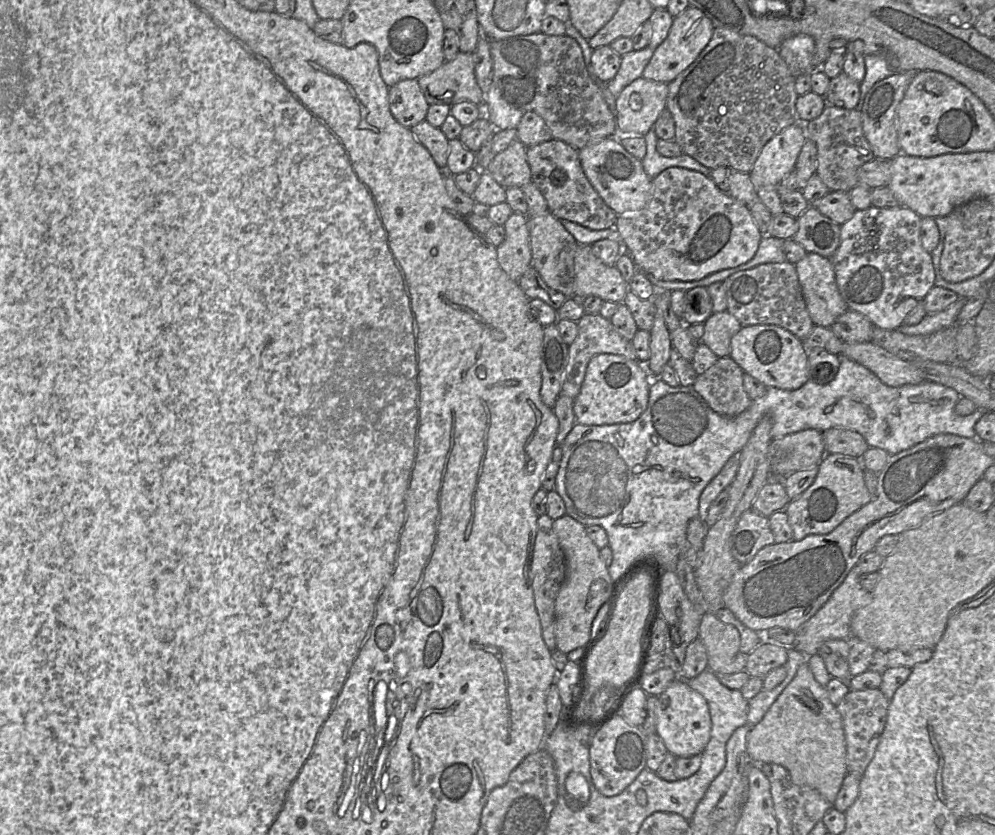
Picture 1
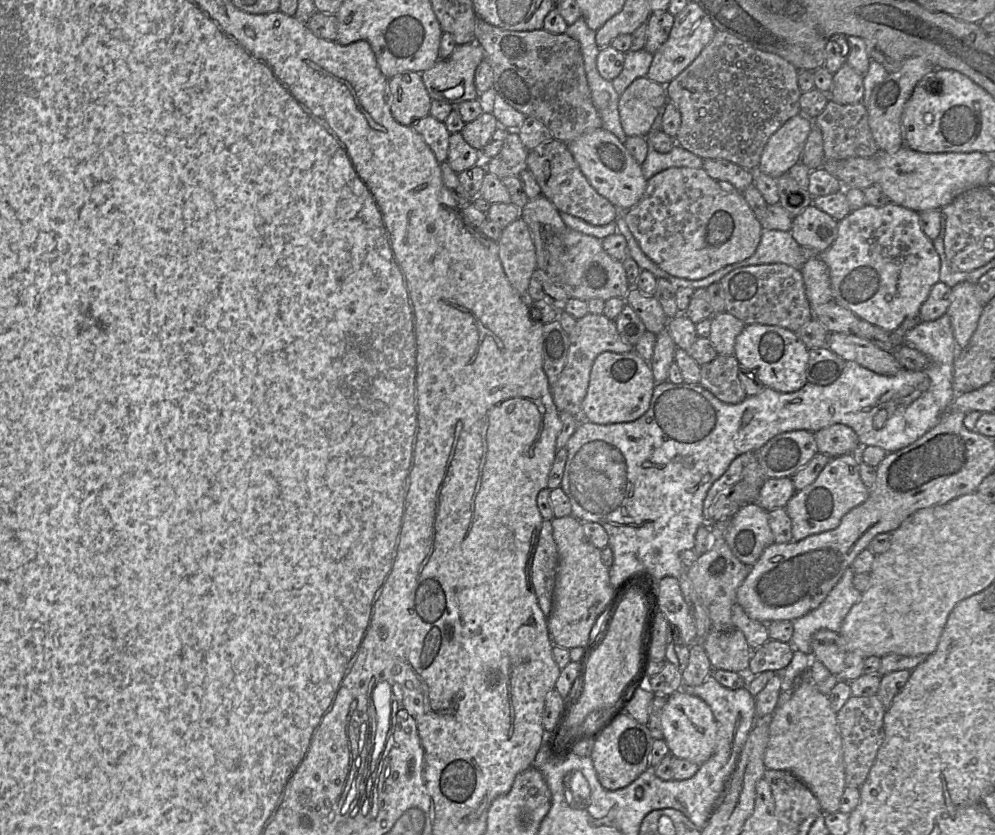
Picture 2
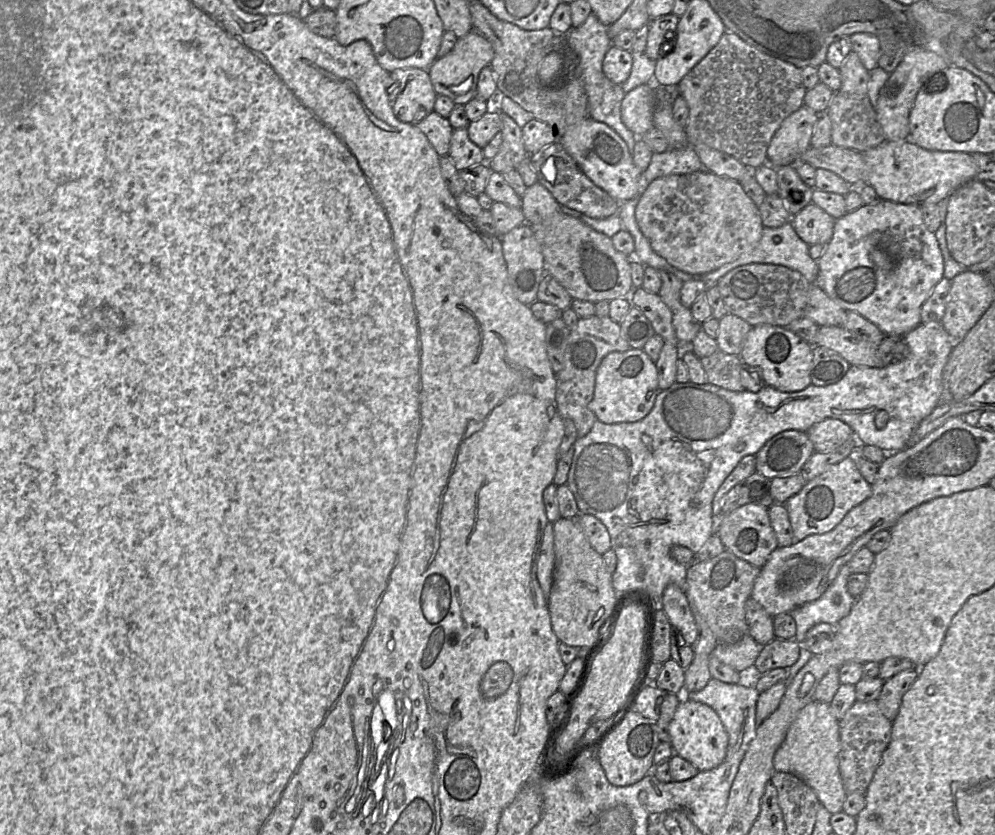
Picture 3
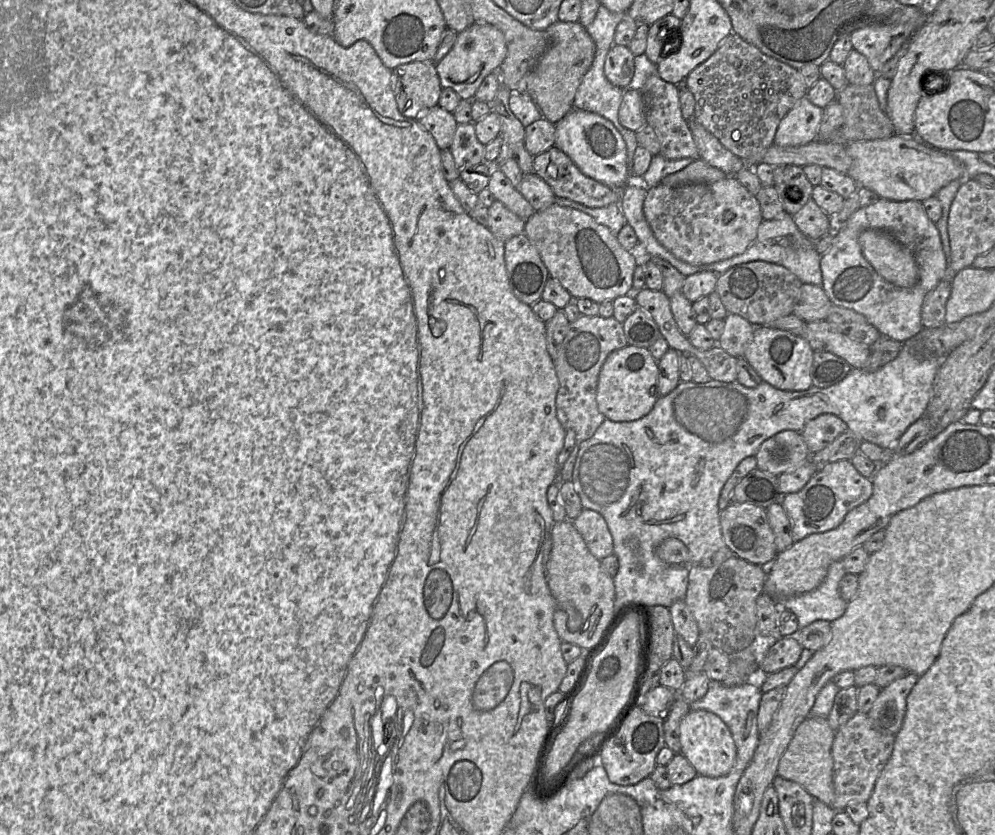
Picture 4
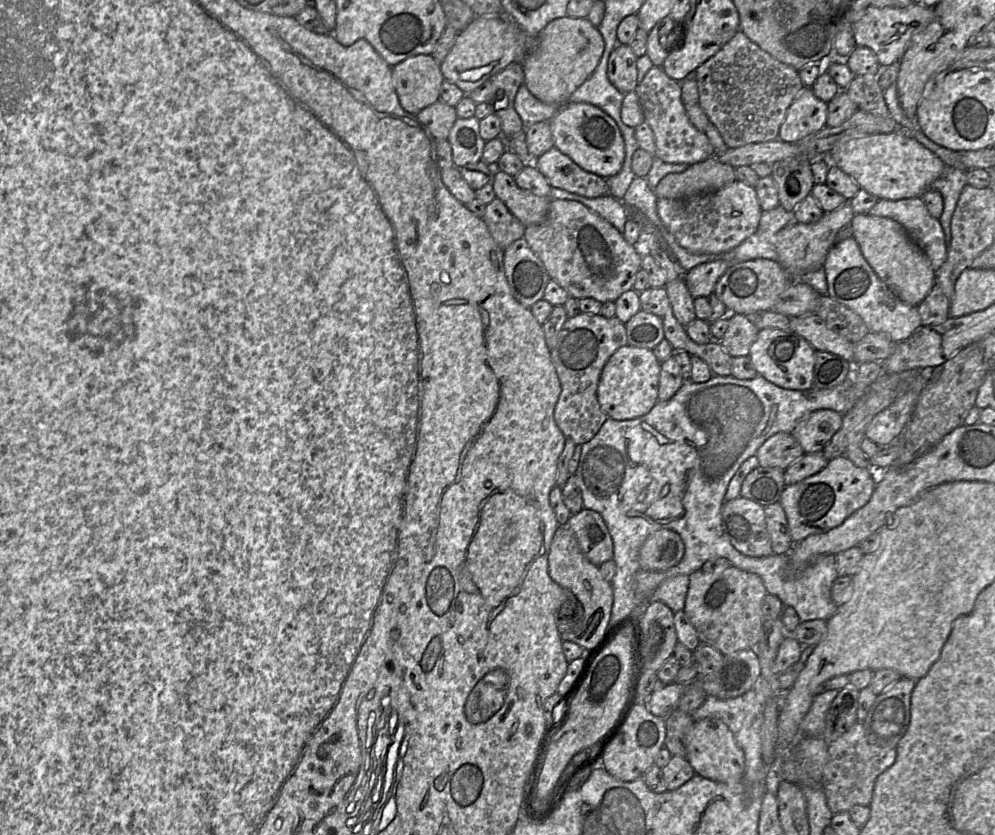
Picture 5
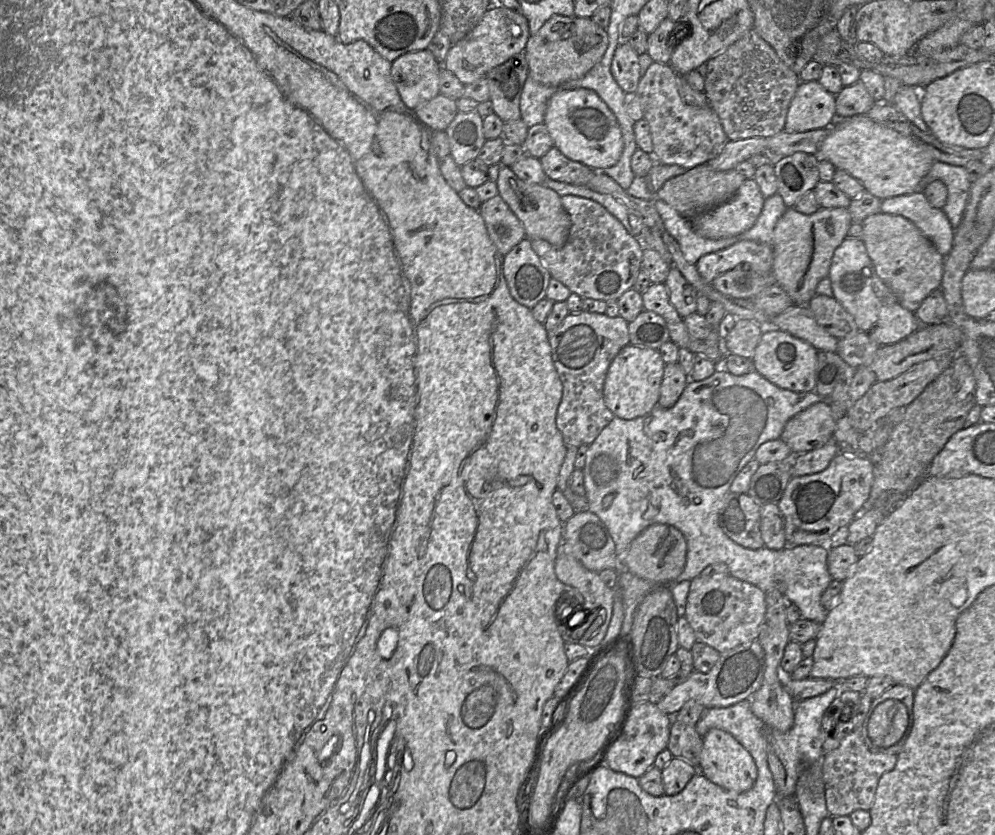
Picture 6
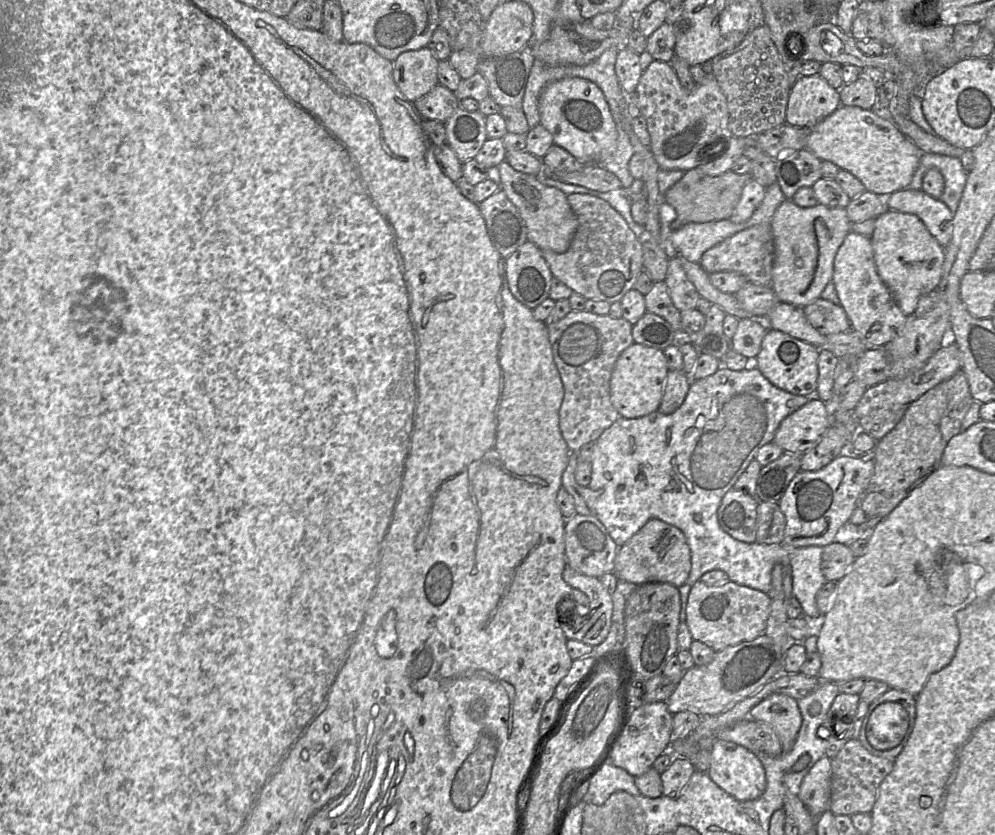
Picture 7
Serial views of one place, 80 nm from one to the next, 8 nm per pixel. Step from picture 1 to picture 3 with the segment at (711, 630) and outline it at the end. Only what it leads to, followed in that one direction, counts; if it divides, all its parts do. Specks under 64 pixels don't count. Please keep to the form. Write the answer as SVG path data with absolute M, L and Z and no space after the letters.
M747 634L733 644L717 643L711 655L736 671L741 672L754 665L763 646Z

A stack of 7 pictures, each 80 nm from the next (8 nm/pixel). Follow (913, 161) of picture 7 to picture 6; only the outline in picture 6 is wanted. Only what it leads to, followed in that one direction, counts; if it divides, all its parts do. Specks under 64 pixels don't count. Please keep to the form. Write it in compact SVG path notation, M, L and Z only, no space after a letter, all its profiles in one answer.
M865 114L836 118L816 155L830 161L836 169L848 172L863 185L865 191L880 200L917 191L919 182L934 163L921 145L874 122Z

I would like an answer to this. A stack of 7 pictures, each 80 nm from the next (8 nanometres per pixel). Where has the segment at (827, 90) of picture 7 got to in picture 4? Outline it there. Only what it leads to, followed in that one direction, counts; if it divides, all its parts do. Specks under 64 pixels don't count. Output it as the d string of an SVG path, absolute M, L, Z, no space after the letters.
M802 97L780 121L774 144L779 146L805 145L817 139L823 109Z

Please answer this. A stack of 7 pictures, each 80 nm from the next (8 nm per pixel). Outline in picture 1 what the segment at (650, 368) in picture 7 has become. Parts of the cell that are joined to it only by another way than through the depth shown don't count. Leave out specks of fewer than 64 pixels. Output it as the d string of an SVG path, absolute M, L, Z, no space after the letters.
M601 353L591 358L573 410L576 422L584 425L609 425L635 421L646 409L649 399L649 387L653 376L647 371L646 364L630 360L621 355Z

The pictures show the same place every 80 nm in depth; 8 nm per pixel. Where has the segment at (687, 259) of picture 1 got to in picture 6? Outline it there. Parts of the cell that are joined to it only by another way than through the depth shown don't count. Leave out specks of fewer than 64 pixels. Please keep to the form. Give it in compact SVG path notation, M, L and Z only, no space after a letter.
M753 178L746 179L732 199L696 216L691 220L691 224L695 232L704 238L731 237L752 228L762 211L763 205L764 197L759 186Z

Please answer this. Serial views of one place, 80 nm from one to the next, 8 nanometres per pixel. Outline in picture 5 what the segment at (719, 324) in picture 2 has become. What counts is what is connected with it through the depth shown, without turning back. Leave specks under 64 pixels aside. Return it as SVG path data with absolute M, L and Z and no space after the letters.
M729 314L729 324L721 346L732 357L748 356L759 329L744 315Z

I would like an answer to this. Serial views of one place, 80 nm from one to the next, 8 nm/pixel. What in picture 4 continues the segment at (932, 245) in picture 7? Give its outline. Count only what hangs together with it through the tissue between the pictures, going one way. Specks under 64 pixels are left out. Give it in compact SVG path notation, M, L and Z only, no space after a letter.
M866 229L859 235L859 244L865 259L886 281L903 288L918 282L919 269L912 252L888 233Z

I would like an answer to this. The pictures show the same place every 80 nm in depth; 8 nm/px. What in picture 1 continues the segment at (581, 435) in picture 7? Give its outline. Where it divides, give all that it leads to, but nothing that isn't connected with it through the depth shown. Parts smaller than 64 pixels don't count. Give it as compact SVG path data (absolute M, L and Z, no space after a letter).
M599 313L586 314L576 322L578 325L578 335L569 345L569 360L564 373L560 395L569 396L573 399L577 397L583 383L589 361L595 355L609 353L624 356L630 360L638 360L637 354L631 341L622 337L614 328L609 319L604 318Z

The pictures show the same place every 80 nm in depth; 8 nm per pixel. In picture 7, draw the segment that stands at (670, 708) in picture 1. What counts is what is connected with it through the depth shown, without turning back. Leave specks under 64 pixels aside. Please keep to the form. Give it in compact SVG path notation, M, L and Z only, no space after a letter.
M717 739L710 754L708 775L738 801L759 798L766 789L762 763L754 753L734 742Z

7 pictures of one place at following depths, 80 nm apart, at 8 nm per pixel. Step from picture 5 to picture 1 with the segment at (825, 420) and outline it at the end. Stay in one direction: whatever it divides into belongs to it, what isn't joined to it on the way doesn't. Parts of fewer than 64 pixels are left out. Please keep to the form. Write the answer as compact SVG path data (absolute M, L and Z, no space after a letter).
M830 428L822 432L826 454L843 454L861 458L870 447L865 438L855 430Z

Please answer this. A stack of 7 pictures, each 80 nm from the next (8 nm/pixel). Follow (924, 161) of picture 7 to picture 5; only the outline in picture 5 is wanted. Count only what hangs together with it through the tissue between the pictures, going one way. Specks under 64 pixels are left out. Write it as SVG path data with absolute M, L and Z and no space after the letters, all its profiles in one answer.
M946 166L943 173L931 184L931 189L941 193L943 211L939 218L947 248L951 243L951 219L959 196L967 184L967 171Z

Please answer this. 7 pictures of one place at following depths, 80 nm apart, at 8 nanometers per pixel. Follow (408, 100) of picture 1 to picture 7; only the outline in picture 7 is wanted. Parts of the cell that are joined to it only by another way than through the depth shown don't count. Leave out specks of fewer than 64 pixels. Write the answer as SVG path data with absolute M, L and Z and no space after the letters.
M428 47L401 53L393 61L393 79L411 102L419 100L438 84L439 60Z

